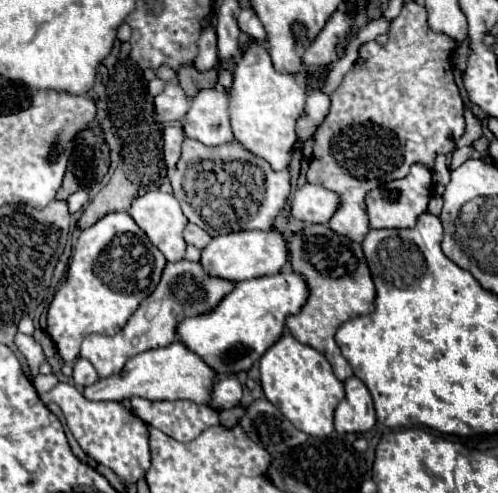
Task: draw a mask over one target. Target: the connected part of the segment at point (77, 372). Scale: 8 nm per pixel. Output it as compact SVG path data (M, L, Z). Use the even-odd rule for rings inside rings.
M78 358L78 360L74 362L74 384L76 384L78 388L86 388L86 386L90 386L90 384L94 384L94 382L98 382L98 380L100 380L100 376L96 374L94 366L92 366L88 360Z

